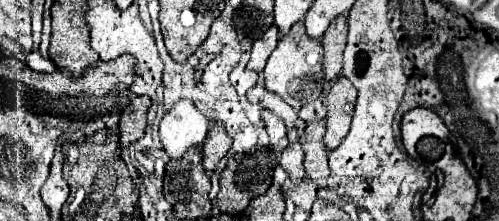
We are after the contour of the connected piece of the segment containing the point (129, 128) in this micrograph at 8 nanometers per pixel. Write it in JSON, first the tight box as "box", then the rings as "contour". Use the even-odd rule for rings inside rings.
{"box":[118,95,150,149],"contour":[[[144,95],[144,97],[134,97],[122,111],[118,125],[118,143],[122,149],[136,143],[144,135],[148,109],[150,109],[150,99]]]}

